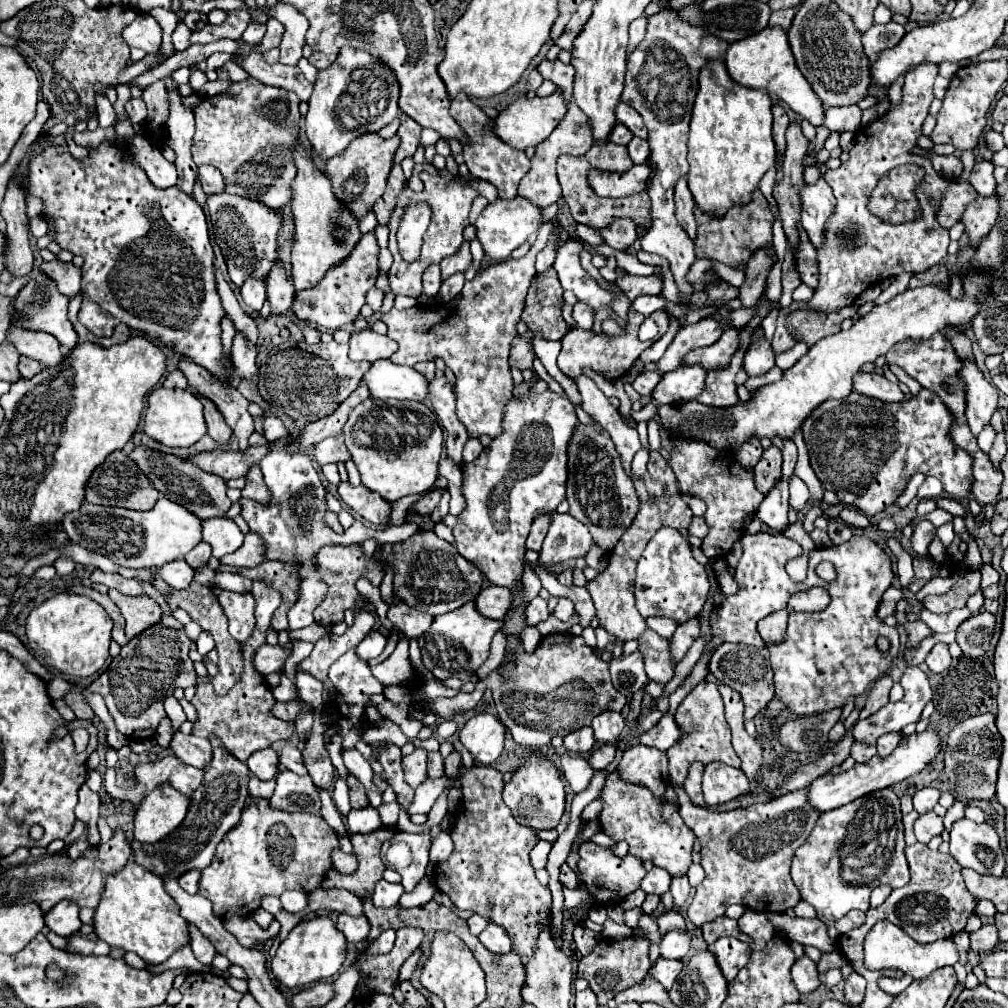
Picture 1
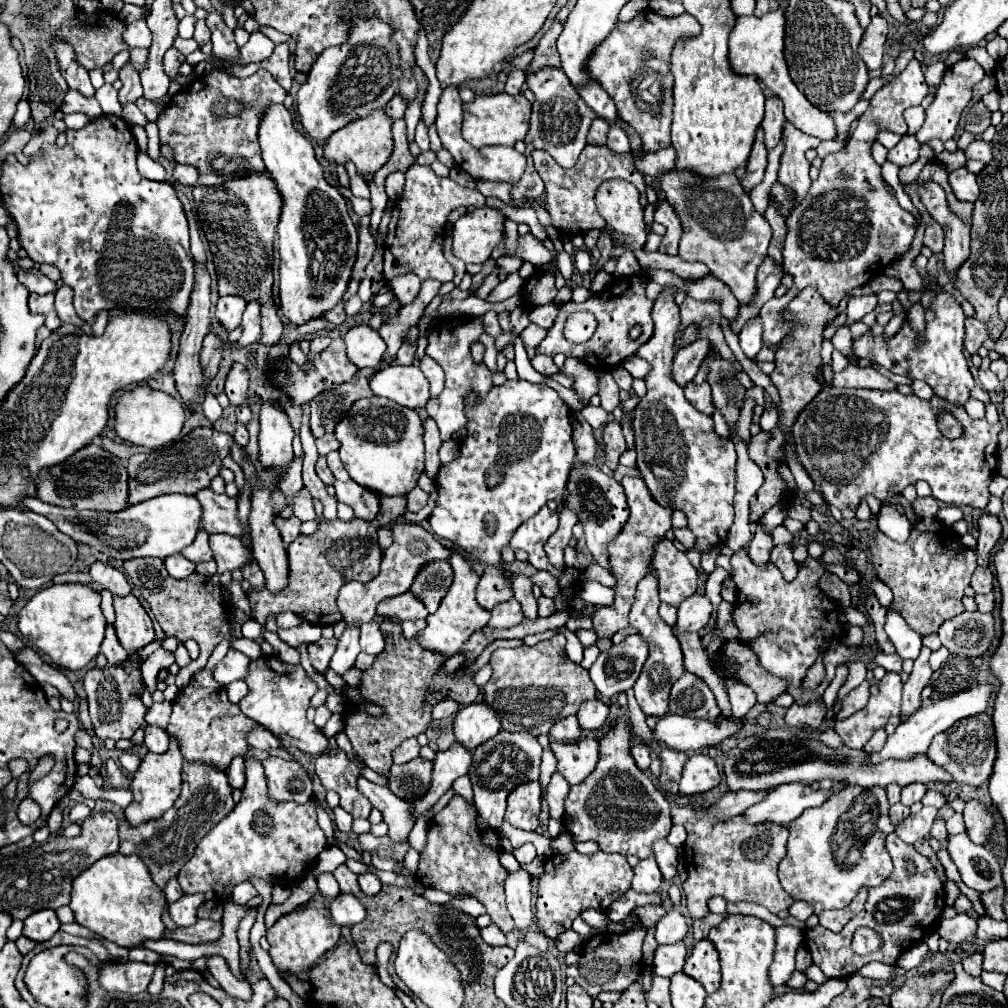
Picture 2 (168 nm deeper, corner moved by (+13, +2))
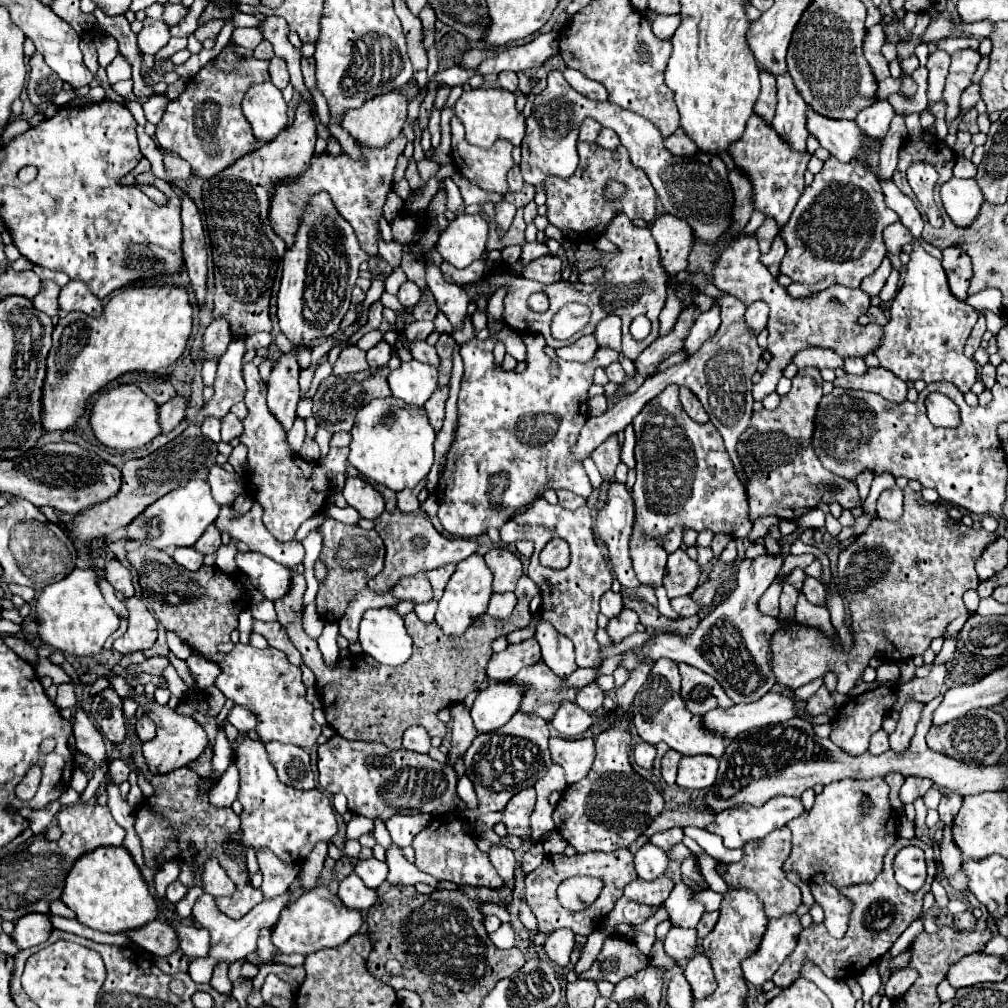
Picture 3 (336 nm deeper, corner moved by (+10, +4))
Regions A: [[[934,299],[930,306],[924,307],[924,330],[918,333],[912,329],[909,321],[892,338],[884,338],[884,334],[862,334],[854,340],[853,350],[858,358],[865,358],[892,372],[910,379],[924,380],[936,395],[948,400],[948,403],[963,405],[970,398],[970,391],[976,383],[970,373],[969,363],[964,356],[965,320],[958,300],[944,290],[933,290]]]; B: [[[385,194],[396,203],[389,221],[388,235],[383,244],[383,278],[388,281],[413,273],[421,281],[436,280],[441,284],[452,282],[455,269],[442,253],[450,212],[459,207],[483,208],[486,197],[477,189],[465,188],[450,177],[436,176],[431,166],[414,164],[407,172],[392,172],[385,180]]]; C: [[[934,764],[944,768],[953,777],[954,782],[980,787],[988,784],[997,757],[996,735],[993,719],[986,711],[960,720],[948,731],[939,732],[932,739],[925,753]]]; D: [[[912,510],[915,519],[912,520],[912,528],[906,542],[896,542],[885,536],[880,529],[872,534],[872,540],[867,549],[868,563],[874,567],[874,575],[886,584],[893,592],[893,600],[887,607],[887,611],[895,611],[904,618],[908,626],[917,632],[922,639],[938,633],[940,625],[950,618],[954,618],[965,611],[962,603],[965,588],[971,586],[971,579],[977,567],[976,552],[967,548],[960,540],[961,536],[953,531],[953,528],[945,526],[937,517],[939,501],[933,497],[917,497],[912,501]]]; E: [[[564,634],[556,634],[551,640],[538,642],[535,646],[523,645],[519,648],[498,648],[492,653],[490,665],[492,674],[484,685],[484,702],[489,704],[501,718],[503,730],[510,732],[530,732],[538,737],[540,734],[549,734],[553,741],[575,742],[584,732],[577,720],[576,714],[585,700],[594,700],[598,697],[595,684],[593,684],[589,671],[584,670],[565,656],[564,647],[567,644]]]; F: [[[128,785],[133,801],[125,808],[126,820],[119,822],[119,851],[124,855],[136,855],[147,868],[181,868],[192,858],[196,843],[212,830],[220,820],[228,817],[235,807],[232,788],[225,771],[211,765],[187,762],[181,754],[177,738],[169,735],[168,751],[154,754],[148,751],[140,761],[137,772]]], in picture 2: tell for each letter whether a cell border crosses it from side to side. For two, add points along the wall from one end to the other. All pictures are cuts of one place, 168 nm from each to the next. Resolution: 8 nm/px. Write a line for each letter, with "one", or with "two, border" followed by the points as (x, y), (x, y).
A: one
B: two, border (405, 173), (404, 189), (395, 202)
C: one
D: one
E: two, border (575, 715), (566, 715), (558, 719), (549, 729), (549, 733)
F: two, border (185, 761), (181, 766), (179, 793), (167, 810), (135, 826), (126, 818)

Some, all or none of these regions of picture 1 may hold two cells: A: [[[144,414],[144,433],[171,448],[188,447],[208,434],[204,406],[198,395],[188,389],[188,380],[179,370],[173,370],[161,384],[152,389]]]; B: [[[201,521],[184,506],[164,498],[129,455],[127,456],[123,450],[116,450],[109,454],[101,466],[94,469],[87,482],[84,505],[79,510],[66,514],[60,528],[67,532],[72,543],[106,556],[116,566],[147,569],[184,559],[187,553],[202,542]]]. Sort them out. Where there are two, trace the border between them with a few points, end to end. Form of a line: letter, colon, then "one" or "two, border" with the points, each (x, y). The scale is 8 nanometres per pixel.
A: two, border (161, 384), (167, 388), (178, 387), (187, 389)
B: two, border (161, 495), (152, 507), (146, 510), (130, 509), (117, 505), (85, 503)

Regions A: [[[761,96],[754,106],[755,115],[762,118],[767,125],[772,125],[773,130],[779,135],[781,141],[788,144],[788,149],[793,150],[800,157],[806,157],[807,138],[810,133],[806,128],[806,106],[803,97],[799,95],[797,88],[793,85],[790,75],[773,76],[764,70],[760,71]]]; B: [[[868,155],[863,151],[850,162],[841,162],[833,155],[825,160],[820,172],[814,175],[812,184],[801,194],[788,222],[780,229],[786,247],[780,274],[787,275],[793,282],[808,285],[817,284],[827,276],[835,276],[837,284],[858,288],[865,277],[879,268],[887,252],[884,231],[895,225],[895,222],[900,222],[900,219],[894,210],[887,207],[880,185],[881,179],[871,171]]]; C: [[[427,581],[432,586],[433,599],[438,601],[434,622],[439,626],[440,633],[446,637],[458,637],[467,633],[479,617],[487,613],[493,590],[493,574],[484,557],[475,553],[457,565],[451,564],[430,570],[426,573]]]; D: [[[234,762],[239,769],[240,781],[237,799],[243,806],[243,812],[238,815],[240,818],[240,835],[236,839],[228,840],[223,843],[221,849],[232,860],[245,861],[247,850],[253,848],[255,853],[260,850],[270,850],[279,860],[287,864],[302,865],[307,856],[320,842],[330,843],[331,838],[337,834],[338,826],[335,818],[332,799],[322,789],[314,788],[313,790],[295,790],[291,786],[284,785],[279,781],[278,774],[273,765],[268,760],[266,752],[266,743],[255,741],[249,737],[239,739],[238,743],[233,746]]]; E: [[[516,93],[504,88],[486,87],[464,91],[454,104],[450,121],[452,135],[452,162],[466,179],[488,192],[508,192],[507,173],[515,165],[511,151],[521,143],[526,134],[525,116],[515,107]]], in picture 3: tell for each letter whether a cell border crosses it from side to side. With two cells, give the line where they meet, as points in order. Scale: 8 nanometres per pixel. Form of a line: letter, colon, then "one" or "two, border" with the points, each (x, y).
A: two, border (776, 77), (777, 101), (775, 103), (772, 124)
B: one
C: two, border (456, 565), (446, 582), (439, 600)
D: one
E: two, border (454, 115), (462, 123), (465, 138), (470, 143), (487, 148), (503, 138), (513, 147)

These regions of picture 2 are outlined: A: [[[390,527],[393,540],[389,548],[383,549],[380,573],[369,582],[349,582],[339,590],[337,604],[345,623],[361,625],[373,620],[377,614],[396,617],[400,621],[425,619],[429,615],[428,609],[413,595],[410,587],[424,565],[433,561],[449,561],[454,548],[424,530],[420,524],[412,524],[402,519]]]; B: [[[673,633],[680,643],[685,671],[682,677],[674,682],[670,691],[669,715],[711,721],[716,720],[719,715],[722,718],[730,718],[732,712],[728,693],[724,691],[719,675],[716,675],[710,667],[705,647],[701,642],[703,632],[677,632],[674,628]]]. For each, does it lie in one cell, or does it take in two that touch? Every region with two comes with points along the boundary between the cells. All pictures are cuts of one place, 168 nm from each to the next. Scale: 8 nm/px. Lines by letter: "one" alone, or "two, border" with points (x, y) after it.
A: two, border (409, 591), (406, 590), (383, 599), (376, 606), (377, 613)
B: two, border (685, 671), (687, 670), (697, 675), (708, 686), (714, 695), (721, 714)

